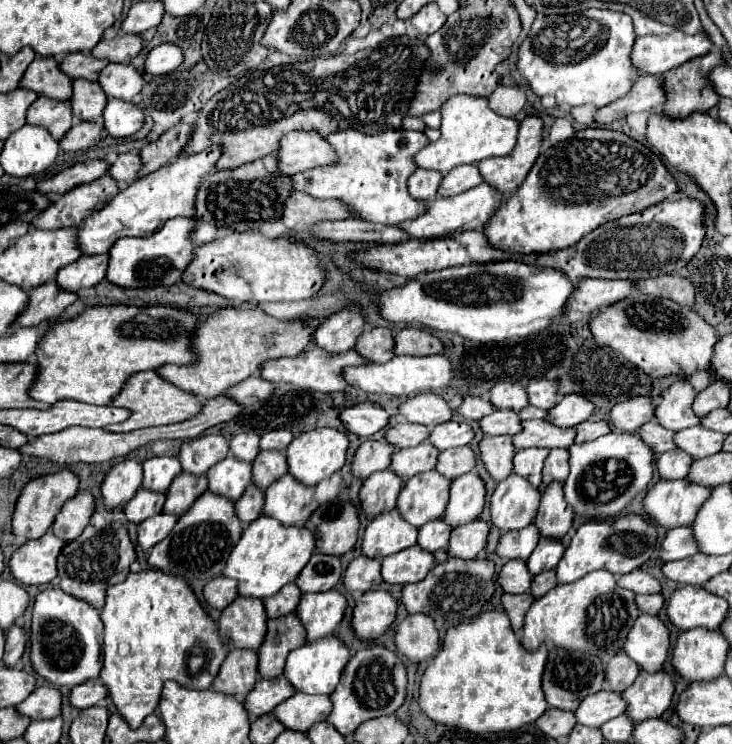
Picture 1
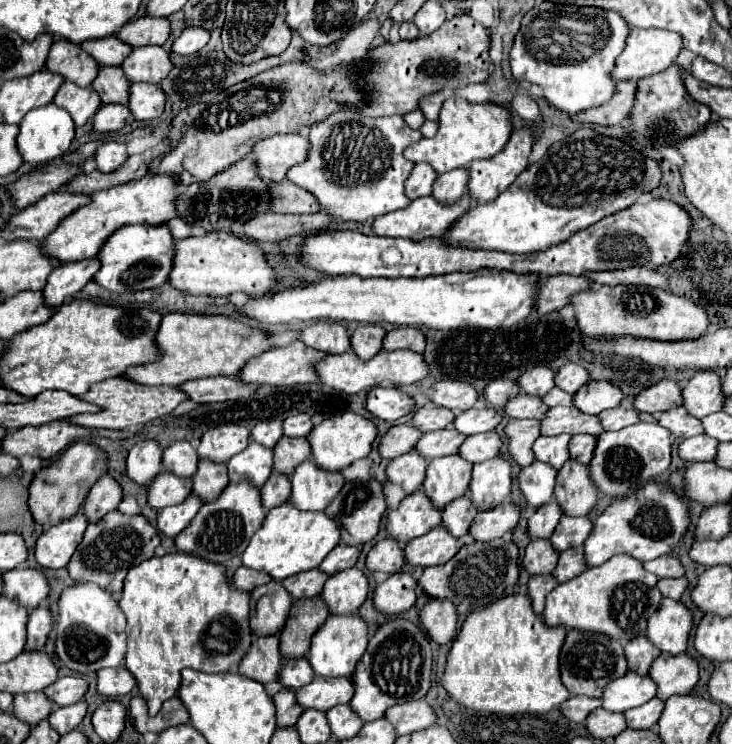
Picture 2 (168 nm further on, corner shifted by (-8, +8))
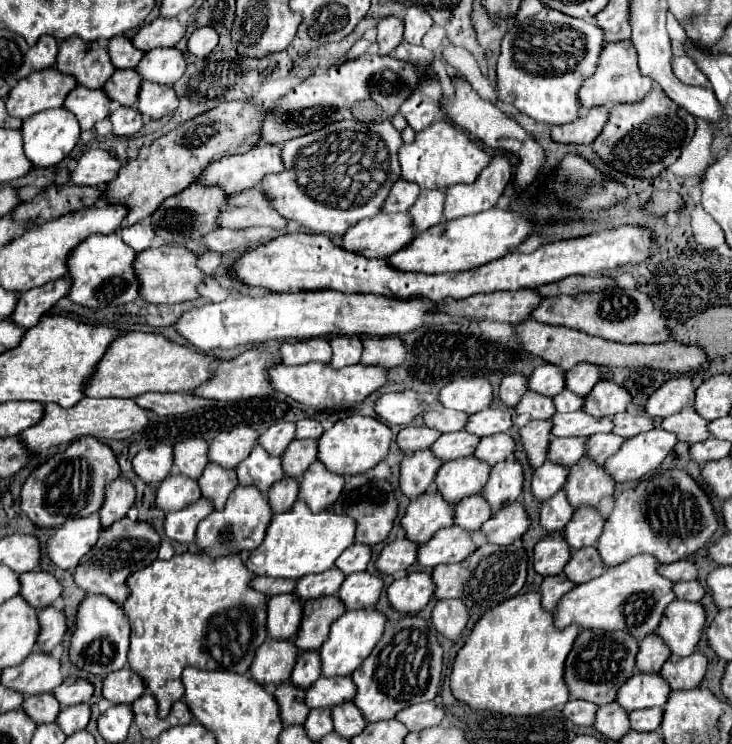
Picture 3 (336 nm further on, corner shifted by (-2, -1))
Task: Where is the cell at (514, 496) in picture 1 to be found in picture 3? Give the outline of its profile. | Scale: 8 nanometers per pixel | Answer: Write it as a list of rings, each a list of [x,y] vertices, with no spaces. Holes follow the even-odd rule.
[[[545,462],[541,468],[537,468],[531,476],[531,492],[537,502],[545,502],[551,496],[561,490],[563,482],[567,478],[567,468],[565,466],[555,466],[551,462]]]

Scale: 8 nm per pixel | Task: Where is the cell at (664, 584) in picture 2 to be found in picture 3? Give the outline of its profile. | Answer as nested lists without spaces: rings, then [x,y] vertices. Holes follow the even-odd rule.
[[[695,580],[693,582],[675,582],[673,592],[675,592],[677,600],[689,600],[689,602],[699,602],[705,594],[703,586]]]

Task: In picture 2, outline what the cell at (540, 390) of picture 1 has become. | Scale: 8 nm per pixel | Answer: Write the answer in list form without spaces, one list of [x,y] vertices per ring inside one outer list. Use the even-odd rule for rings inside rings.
[[[567,363],[563,365],[557,375],[555,375],[555,385],[561,387],[567,393],[577,393],[577,389],[581,389],[585,383],[589,381],[589,373],[587,369],[583,369],[577,363]]]

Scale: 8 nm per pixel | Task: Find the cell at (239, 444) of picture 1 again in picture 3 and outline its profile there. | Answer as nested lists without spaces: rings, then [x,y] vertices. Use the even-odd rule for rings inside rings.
[[[277,422],[267,432],[259,436],[259,444],[273,456],[281,456],[287,448],[287,444],[295,436],[295,424],[293,422]]]

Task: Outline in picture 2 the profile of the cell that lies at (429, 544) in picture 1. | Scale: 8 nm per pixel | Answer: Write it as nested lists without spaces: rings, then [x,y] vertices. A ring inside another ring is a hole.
[[[467,495],[461,499],[453,499],[443,509],[443,525],[453,533],[455,537],[461,537],[469,531],[469,525],[473,523],[473,517],[477,515],[477,509],[473,509],[473,501],[469,501]]]

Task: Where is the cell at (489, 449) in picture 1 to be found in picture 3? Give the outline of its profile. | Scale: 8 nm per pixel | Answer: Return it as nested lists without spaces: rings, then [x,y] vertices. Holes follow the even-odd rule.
[[[531,420],[519,428],[521,444],[525,448],[527,460],[533,468],[539,468],[545,462],[547,442],[551,440],[551,422],[549,420]]]

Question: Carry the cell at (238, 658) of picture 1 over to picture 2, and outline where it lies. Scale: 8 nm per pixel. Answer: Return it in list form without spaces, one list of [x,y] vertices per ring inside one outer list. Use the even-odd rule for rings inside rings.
[[[277,635],[257,637],[239,665],[239,673],[259,683],[279,681],[283,657],[279,653]]]

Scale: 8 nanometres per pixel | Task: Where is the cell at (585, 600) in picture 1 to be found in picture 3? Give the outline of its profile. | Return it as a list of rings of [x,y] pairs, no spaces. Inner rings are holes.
[[[641,554],[619,566],[607,568],[607,572],[585,584],[575,586],[559,600],[553,612],[555,628],[563,630],[575,624],[589,630],[623,630],[637,640],[653,634],[663,616],[663,610],[669,602],[675,600],[675,594],[671,594],[673,584],[657,574],[657,566],[659,562],[655,562],[655,558]]]

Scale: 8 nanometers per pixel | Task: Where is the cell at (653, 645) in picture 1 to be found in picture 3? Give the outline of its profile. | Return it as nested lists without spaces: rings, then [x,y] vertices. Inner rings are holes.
[[[673,600],[663,612],[657,636],[675,656],[689,656],[701,638],[705,624],[705,610],[699,602]]]

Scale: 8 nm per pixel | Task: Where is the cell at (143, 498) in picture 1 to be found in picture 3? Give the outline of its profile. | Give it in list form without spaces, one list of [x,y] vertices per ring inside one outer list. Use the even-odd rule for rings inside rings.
[[[171,474],[167,476],[161,486],[157,488],[157,498],[155,498],[155,506],[163,512],[175,512],[181,510],[193,502],[197,502],[201,498],[199,494],[199,486],[197,480],[187,480],[181,474]]]

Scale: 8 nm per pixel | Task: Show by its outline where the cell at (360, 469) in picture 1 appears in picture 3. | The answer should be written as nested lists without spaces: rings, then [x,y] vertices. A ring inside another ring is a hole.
[[[407,426],[397,434],[397,446],[403,454],[409,456],[417,450],[429,448],[439,436],[441,436],[441,432],[431,430],[427,426]]]

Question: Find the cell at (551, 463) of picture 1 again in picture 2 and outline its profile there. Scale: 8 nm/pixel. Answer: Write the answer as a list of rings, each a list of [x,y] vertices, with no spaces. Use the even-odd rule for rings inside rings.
[[[573,435],[571,437],[571,457],[581,461],[581,463],[589,463],[593,459],[593,449],[597,445],[597,437],[595,435]]]

